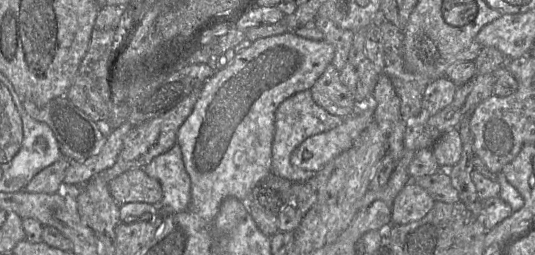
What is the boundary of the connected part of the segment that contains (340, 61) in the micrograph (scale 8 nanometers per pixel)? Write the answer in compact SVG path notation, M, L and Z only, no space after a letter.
M316 16L314 22L315 27L323 33L323 40L334 46L335 54L332 64L338 71L341 71L348 62L355 32L342 29L331 20L320 16Z

